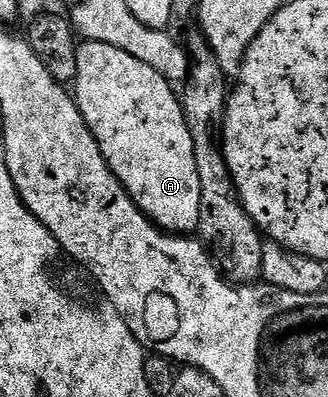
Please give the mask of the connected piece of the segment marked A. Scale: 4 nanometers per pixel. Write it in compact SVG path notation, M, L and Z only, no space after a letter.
M83 40L76 50L73 99L111 173L122 182L135 205L168 234L194 233L199 227L201 178L197 174L197 157L193 154L193 134L173 84L125 50L106 45L105 42Z

